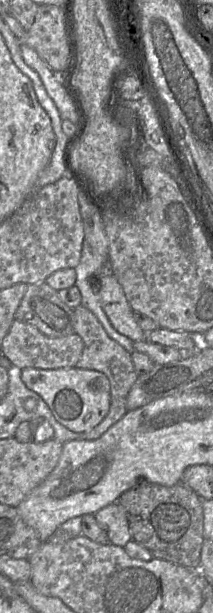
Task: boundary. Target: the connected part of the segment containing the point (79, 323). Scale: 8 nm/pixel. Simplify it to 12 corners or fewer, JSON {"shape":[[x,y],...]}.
{"shape":[[82,304],[74,333],[84,344],[75,367],[101,372],[110,407],[82,435],[95,440],[126,414],[138,376],[131,353],[110,339]]}

